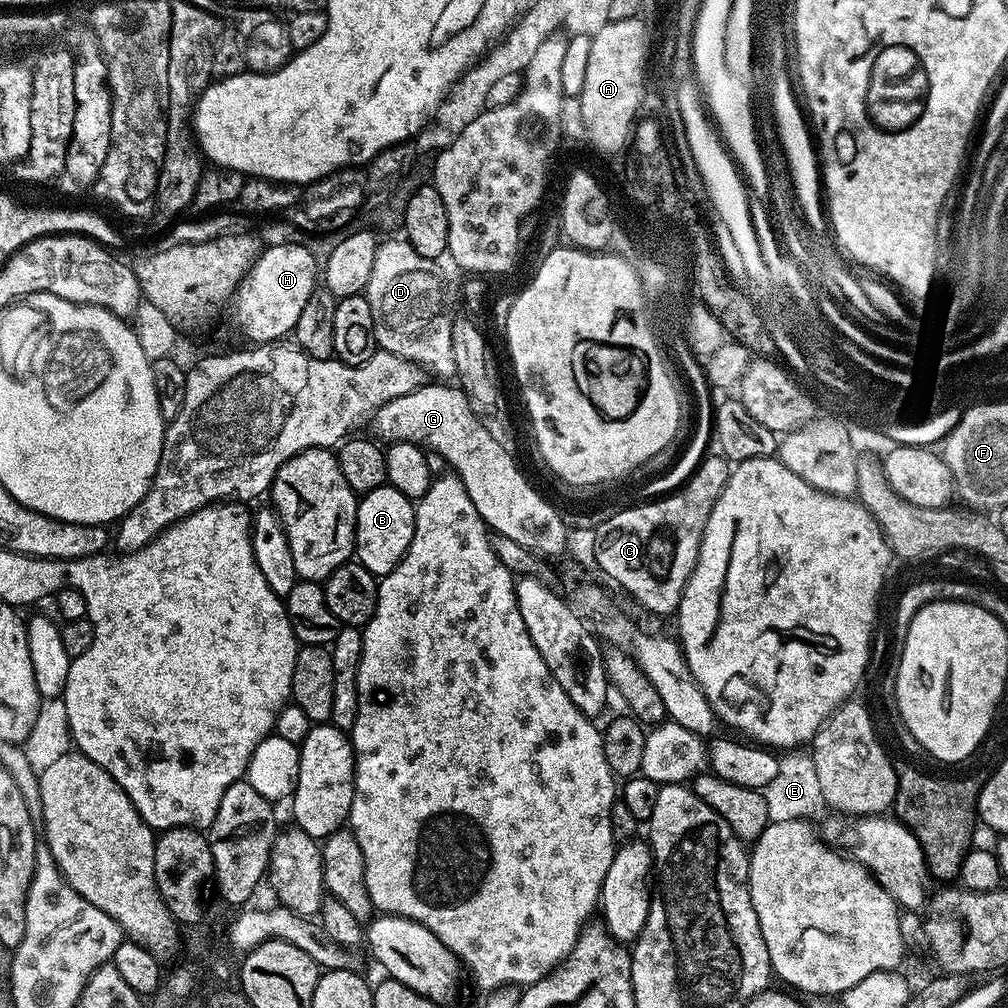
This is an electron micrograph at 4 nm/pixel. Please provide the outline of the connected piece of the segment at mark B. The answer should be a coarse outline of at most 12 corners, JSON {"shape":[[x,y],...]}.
{"shape":[[386,483],[356,505],[355,559],[390,574],[414,538],[416,510]]}

